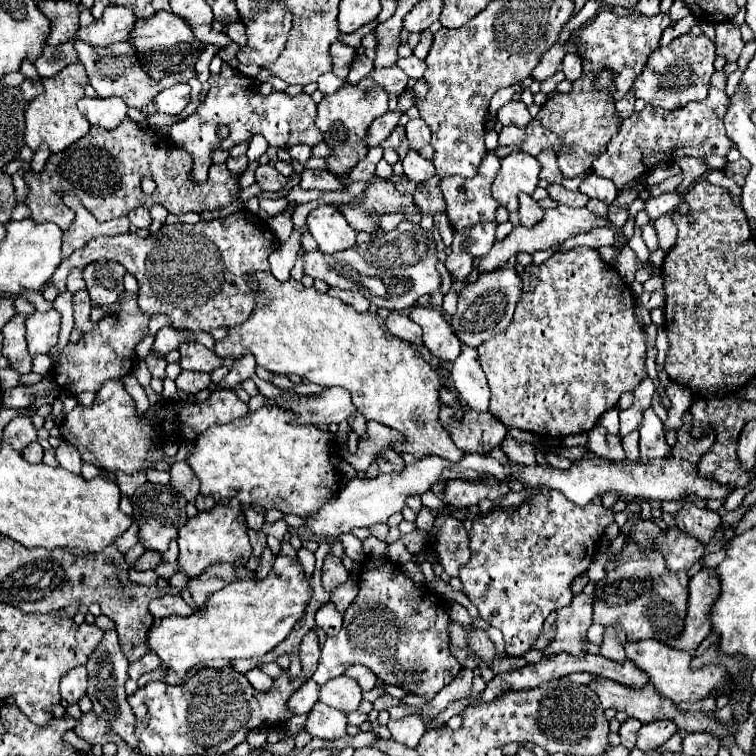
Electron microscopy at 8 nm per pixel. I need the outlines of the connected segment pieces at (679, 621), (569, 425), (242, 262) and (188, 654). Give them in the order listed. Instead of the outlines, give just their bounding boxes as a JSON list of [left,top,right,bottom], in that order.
[[594,539,688,641],[478,247,646,437],[50,209,280,331],[146,555,310,679]]

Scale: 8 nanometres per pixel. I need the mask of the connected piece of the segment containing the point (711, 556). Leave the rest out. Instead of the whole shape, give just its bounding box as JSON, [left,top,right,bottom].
[700,551,726,567]

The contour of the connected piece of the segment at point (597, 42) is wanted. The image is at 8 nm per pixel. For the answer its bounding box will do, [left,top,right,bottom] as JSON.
[578,9,672,101]

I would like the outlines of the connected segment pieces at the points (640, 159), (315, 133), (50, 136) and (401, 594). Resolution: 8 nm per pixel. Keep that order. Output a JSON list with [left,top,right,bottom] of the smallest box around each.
[[594,71,734,189],[170,63,322,183],[24,63,90,153],[288,559,462,715]]

